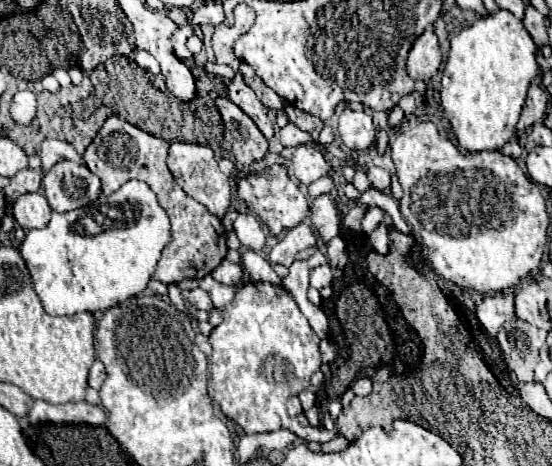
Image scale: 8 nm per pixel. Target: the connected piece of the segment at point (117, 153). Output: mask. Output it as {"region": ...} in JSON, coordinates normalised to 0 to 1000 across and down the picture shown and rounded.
{"region":[[[199,247],[170,303],[156,315],[152,345],[167,371],[174,371],[185,388],[185,414],[199,418],[217,406],[228,388],[250,384],[268,393],[268,401],[283,414],[286,436],[304,457],[312,479],[312,517],[293,534],[293,552],[279,582],[279,599],[293,603],[297,612],[326,607],[330,599],[366,599],[380,590],[409,552],[409,491],[402,474],[384,461],[370,440],[351,431],[344,418],[330,410],[330,401],[315,388],[312,371],[301,358],[304,337],[304,307],[286,298],[232,260]]]}

